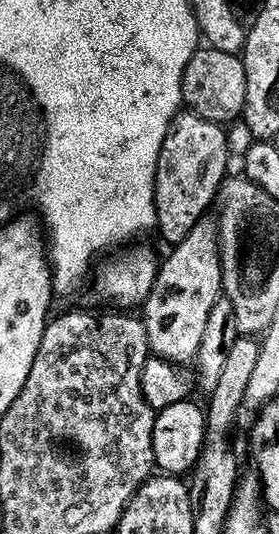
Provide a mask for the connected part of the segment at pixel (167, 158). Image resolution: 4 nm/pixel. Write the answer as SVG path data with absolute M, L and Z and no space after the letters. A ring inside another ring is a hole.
M178 128L178 132L170 132L166 135L158 159L158 180L154 183L154 205L158 211L158 228L170 246L178 245L209 213L206 211L210 206L212 208L215 205L232 164L232 156L222 156L222 160L218 160L218 168L170 168L170 164L178 160L178 148L182 148L182 160L194 160L194 140L186 140L186 144L178 144L182 136L194 136L194 132L186 132L186 128Z

